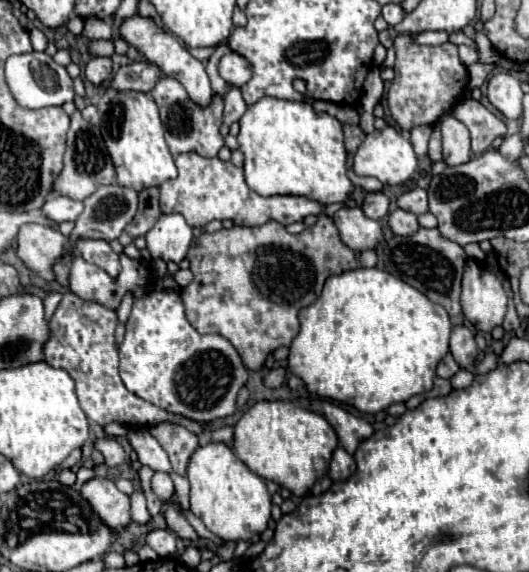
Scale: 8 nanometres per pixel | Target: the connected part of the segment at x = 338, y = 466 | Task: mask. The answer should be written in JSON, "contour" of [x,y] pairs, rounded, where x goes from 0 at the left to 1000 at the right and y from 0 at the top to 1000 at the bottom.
{"contour":[[[635,783],[628,790],[628,808],[624,808],[624,836],[628,839],[654,839],[662,836],[662,829],[669,829],[669,801],[650,787],[650,783]]]}

